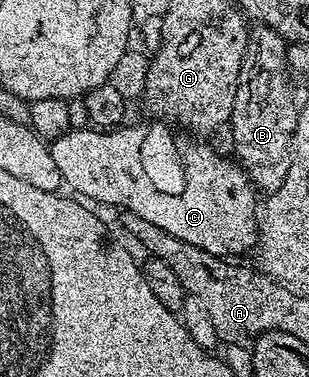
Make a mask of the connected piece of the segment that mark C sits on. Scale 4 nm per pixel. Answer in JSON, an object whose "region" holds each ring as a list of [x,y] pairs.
{"region":[[[131,123],[110,130],[96,130],[88,126],[69,131],[61,138],[50,141],[51,157],[53,162],[57,162],[57,170],[61,170],[63,184],[71,187],[70,191],[84,201],[96,200],[99,204],[112,204],[115,210],[137,214],[137,218],[145,218],[145,222],[161,226],[165,234],[181,238],[181,242],[189,242],[214,256],[239,258],[242,252],[249,251],[254,244],[256,247],[257,189],[240,164],[234,159],[226,160],[218,156],[207,144],[197,145],[188,154],[187,161],[183,161],[179,144],[171,133],[174,131],[166,123]]]}

